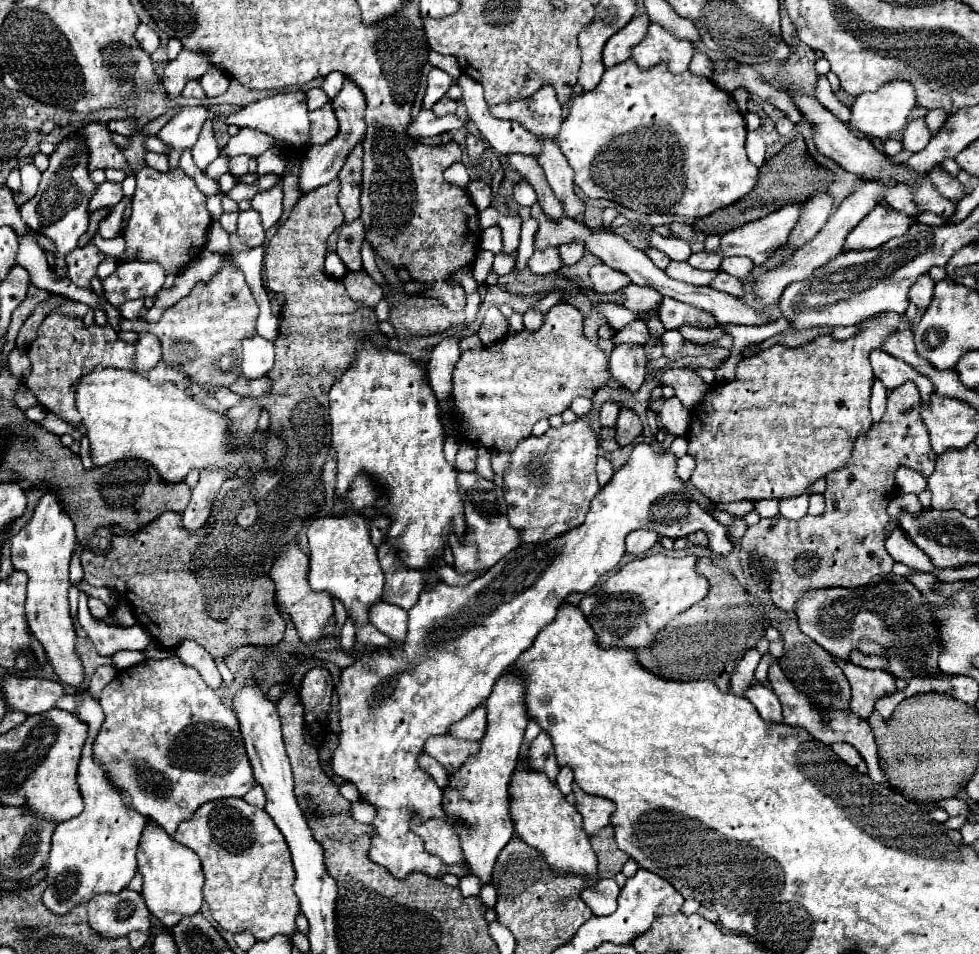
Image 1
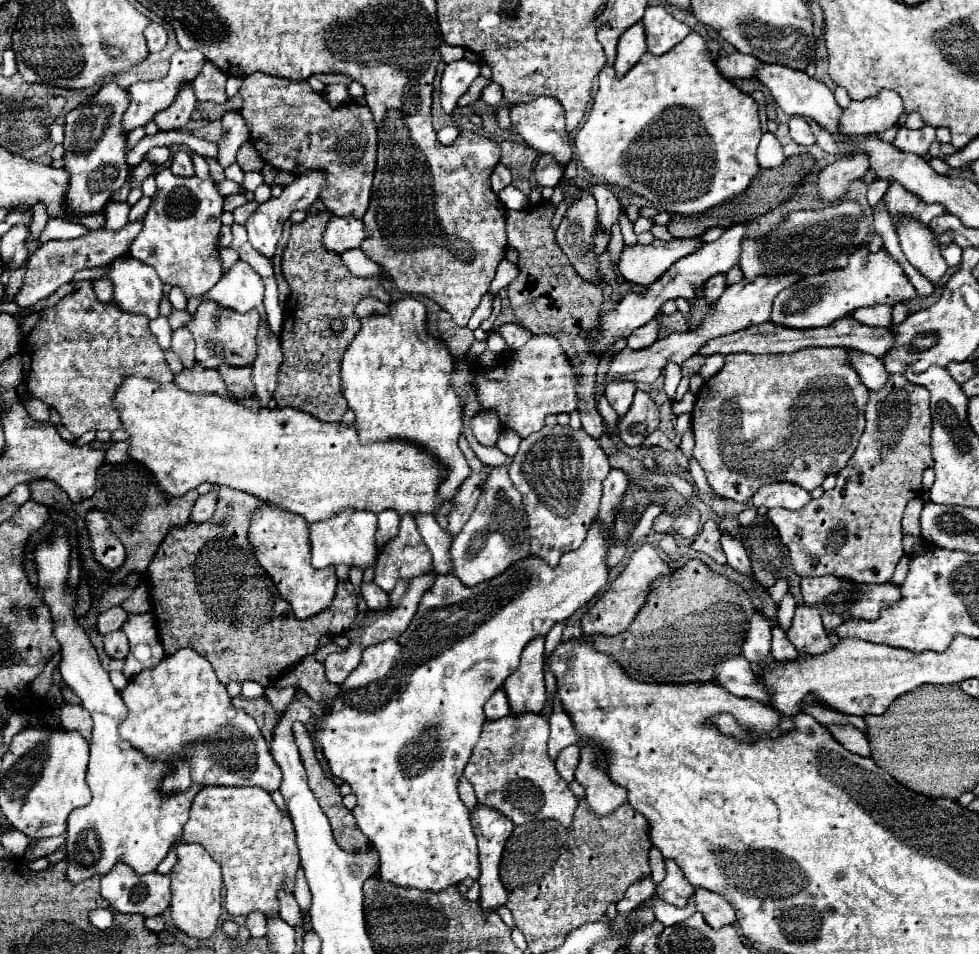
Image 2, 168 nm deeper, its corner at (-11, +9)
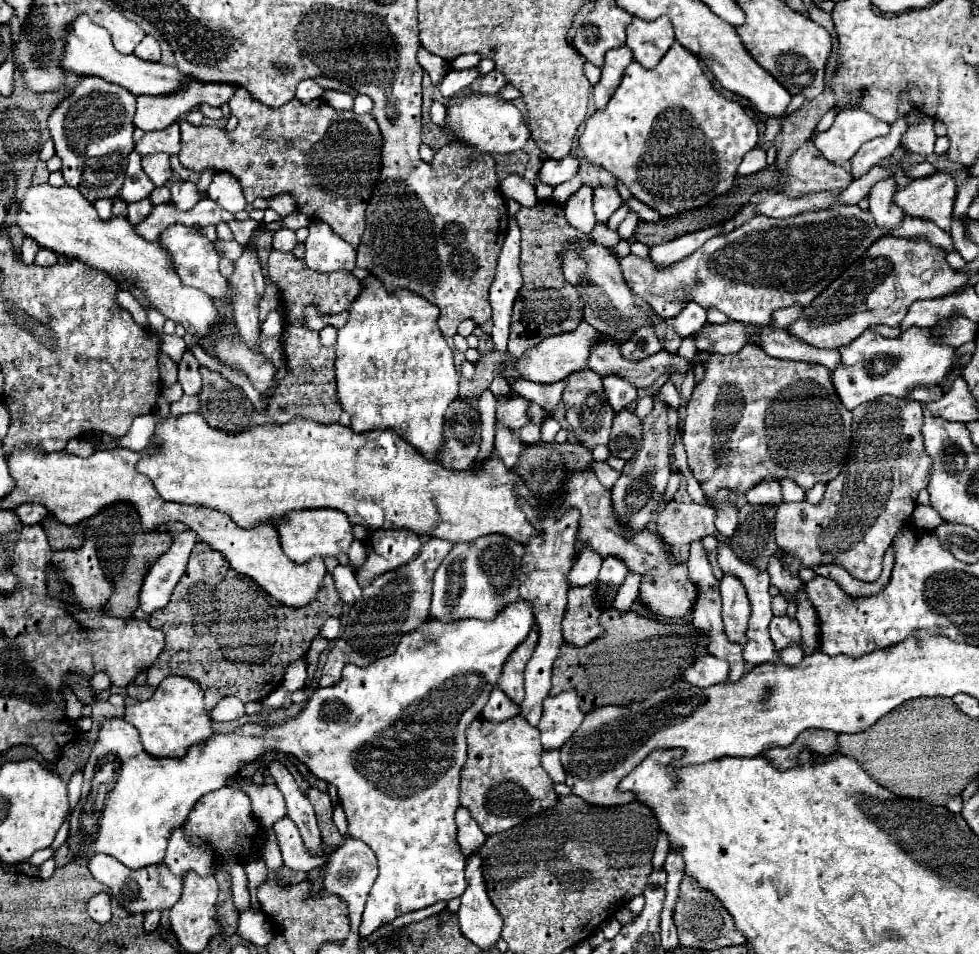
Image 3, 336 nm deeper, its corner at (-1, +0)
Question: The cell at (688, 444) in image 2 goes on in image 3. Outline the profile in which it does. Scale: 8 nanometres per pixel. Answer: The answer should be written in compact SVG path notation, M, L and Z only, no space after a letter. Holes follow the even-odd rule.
M670 501L658 513L658 533L670 547L682 547L706 535L716 535L714 511L698 503Z

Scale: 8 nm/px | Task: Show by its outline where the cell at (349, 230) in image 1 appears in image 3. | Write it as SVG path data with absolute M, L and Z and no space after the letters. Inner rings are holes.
M312 221L310 223L310 235L306 239L306 255L304 255L304 261L310 269L314 271L320 271L320 273L332 273L332 271L352 271L356 267L356 249L346 243L342 237L338 237L326 223L322 221Z

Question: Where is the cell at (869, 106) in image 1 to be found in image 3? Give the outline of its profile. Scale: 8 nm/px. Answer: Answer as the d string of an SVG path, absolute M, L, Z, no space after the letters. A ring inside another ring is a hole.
M844 109L836 115L834 125L814 137L818 151L832 163L850 161L852 155L870 139L882 137L890 131L890 125L876 119L872 113L860 109Z

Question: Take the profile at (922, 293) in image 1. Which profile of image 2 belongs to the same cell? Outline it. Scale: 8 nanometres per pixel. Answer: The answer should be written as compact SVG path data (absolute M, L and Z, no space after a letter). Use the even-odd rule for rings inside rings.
M902 220L896 224L896 232L908 262L932 284L938 284L946 274L948 264L934 244L934 234L930 234L928 226L916 220Z

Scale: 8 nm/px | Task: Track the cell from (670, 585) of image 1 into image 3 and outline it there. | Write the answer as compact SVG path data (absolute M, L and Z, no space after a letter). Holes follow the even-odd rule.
M596 583L590 587L572 587L568 591L568 609L562 621L564 641L574 647L582 647L600 637L600 615L602 613L596 605Z

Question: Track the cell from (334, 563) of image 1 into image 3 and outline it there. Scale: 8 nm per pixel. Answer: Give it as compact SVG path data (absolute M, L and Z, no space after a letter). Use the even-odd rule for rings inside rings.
M292 511L292 515L284 515L284 519L274 521L274 527L278 531L282 551L294 563L306 563L314 555L324 557L324 555L348 553L348 547L354 541L352 523L340 511Z

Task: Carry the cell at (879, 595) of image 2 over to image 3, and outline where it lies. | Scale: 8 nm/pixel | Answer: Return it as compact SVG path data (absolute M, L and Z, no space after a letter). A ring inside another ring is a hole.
M772 555L766 571L770 575L770 583L772 585L776 585L780 591L790 593L796 599L796 591L802 587L802 581L800 581L798 575L792 575L788 567L784 567L780 555Z

